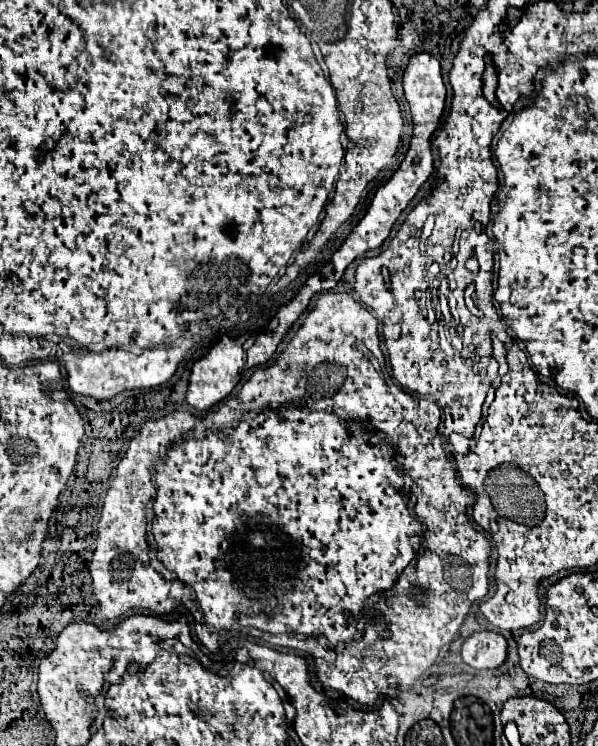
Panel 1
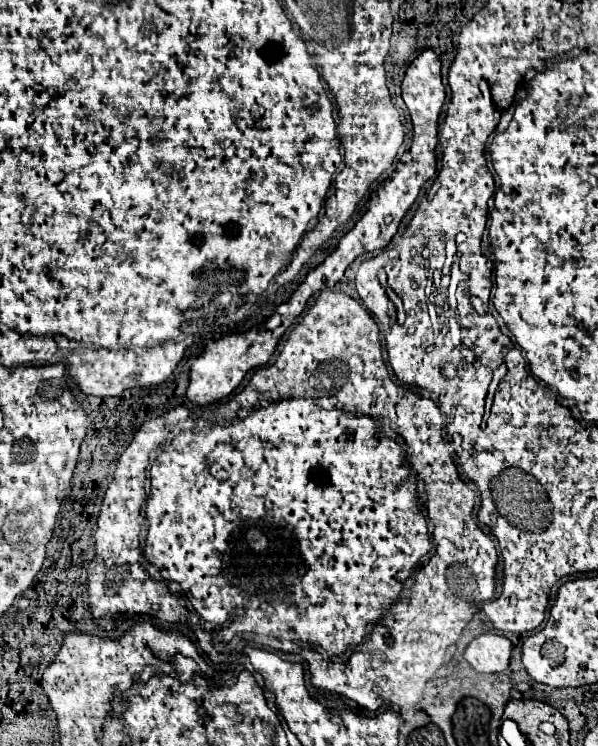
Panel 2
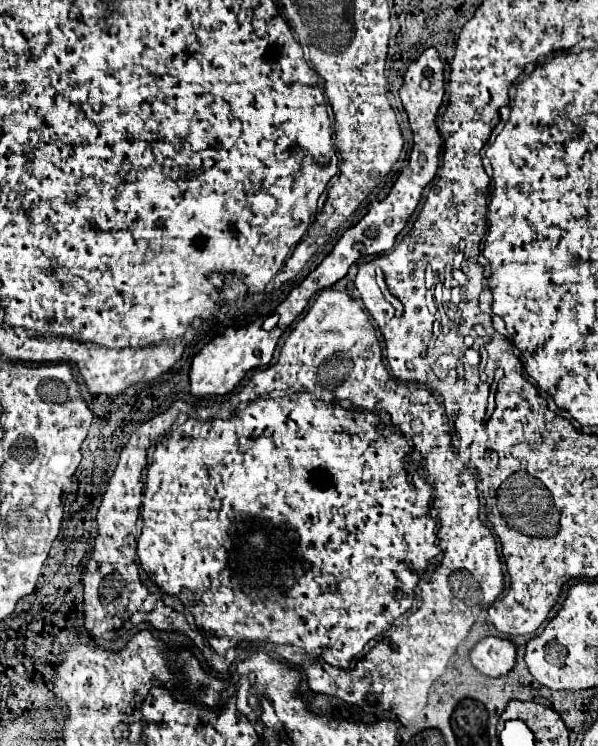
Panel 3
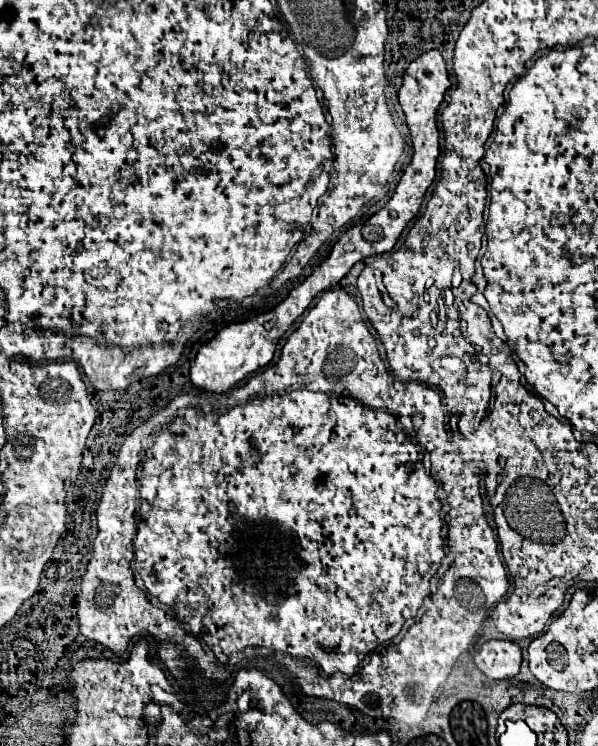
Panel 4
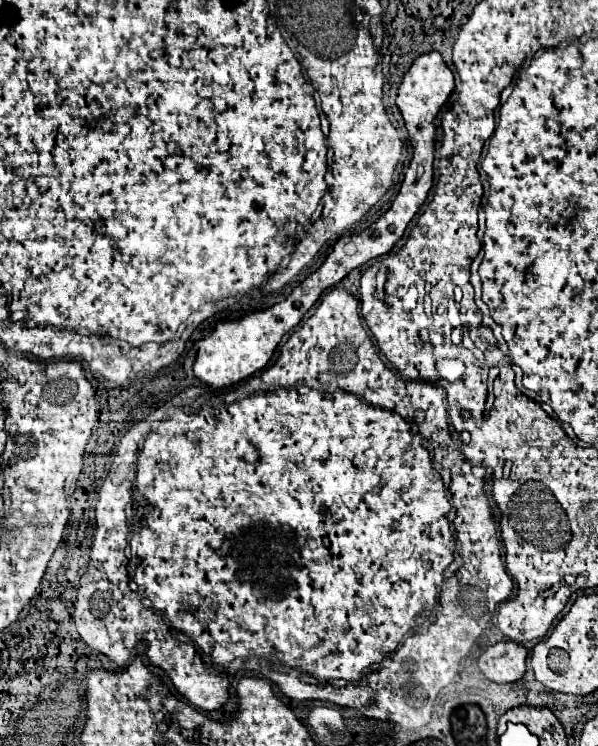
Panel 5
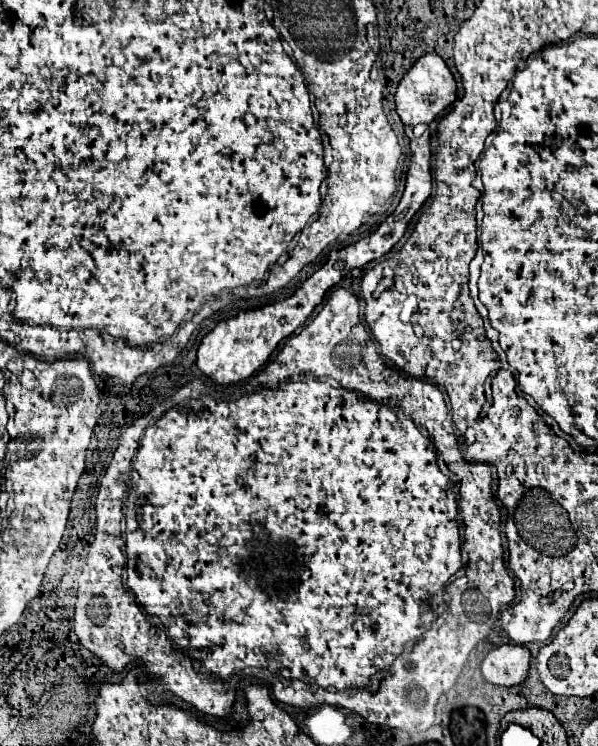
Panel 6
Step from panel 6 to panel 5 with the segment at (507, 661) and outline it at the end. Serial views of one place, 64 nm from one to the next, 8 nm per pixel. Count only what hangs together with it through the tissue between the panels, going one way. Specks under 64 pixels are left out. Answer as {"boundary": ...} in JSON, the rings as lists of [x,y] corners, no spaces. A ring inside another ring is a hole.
{"boundary":[[[498,642],[480,654],[478,666],[492,682],[514,682],[526,672],[526,654],[528,650],[518,642]]]}

